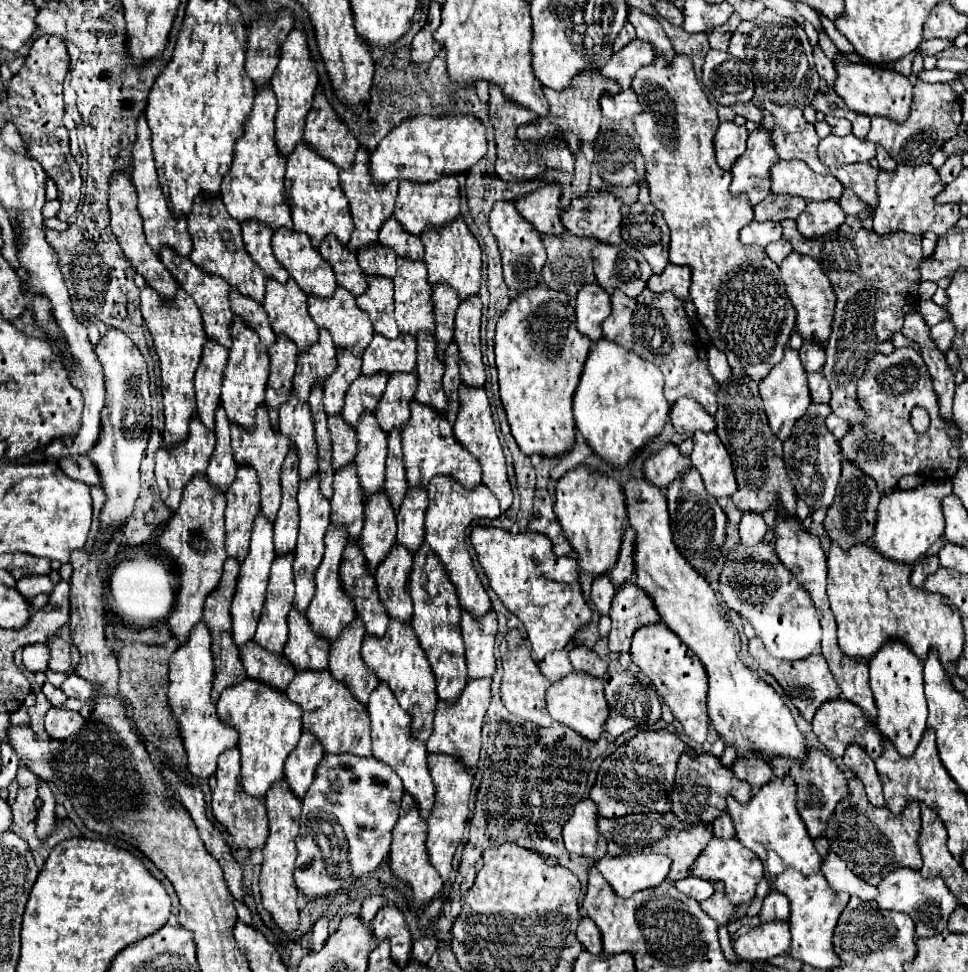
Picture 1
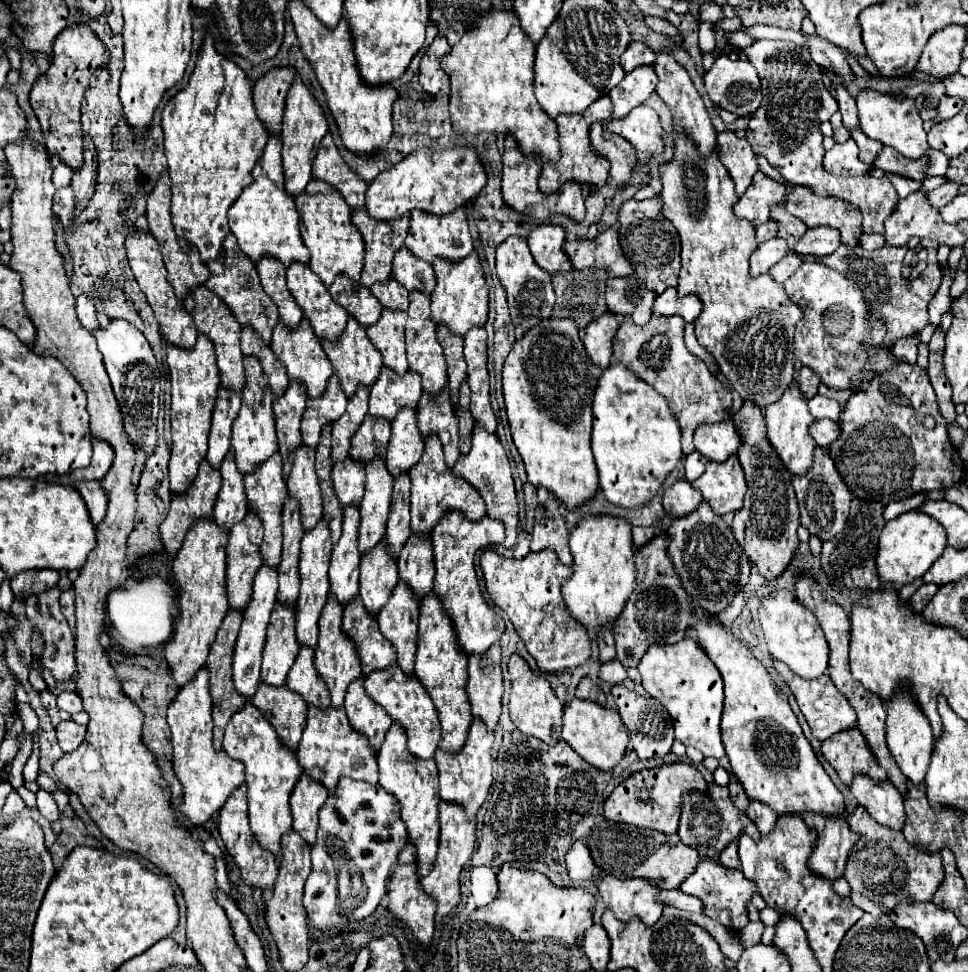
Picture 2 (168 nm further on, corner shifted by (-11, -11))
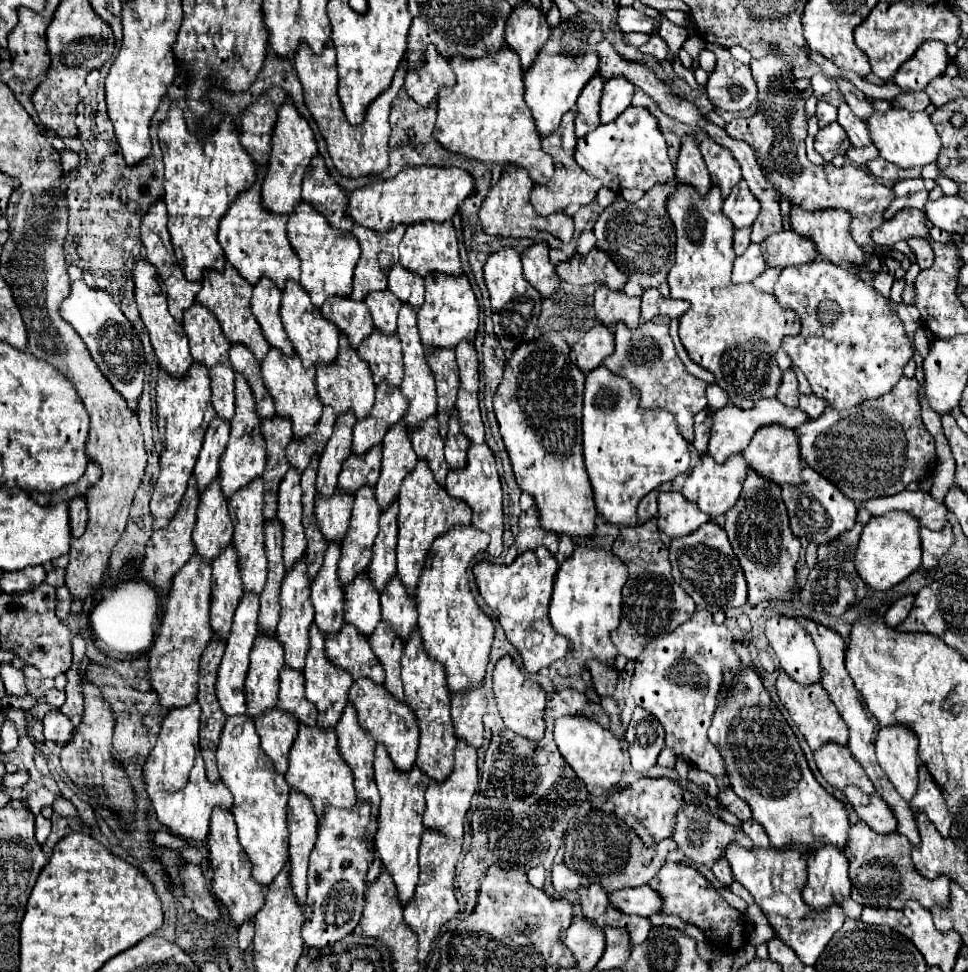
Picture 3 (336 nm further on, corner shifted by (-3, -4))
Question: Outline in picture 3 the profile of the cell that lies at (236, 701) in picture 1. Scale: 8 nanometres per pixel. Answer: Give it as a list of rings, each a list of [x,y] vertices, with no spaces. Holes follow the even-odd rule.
[[[245,714],[237,718],[227,718],[217,746],[217,766],[221,780],[229,786],[229,790],[235,796],[231,812],[237,822],[239,842],[253,862],[253,878],[263,886],[267,886],[281,872],[289,856],[287,852],[289,786],[285,774],[279,774],[275,766],[271,766],[271,760],[267,758],[267,754],[263,754],[263,748],[259,746],[255,724]]]

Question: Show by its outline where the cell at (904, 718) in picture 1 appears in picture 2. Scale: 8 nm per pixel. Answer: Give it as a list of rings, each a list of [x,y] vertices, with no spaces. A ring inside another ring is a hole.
[[[895,697],[895,701],[887,705],[887,747],[901,773],[913,785],[921,785],[933,751],[933,733],[931,725],[927,725],[927,717],[923,717],[923,713],[919,713],[919,709],[915,709],[907,697]]]

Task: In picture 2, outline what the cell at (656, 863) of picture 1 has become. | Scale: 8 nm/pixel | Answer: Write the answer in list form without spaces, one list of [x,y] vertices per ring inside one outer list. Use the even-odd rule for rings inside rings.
[[[605,877],[599,881],[597,889],[605,907],[611,909],[621,923],[637,917],[647,927],[653,927],[661,917],[663,905],[655,899],[661,889],[651,889],[643,879],[619,881],[615,877]]]

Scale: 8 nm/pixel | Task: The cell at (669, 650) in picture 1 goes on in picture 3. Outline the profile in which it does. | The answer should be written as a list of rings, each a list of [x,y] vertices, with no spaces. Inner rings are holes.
[[[697,610],[675,632],[651,640],[635,662],[631,696],[647,708],[665,728],[665,746],[685,756],[715,778],[725,774],[725,762],[719,750],[709,742],[707,730],[717,706],[723,668],[739,666],[739,656],[731,646],[731,632],[715,624],[709,610]]]

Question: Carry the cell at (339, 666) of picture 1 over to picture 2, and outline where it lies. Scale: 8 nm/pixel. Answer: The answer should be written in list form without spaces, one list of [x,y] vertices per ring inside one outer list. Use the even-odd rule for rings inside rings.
[[[363,677],[361,681],[353,681],[347,689],[345,705],[343,705],[351,729],[365,735],[369,739],[369,745],[375,753],[379,753],[385,733],[391,727],[391,719],[379,705],[375,705],[365,693],[363,693]]]

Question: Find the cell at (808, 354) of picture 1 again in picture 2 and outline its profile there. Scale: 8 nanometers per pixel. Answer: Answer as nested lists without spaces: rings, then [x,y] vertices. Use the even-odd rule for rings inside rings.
[[[803,367],[799,371],[799,377],[797,377],[797,383],[799,383],[799,389],[803,393],[805,399],[811,399],[817,395],[817,387],[819,387],[819,379],[815,377],[815,373],[811,373],[811,369]]]

